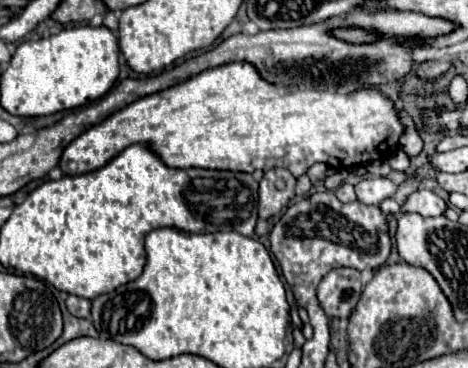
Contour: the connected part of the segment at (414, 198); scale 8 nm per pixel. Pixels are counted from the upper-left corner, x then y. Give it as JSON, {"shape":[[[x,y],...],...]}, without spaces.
{"shape":[[[416,190],[402,204],[402,212],[418,212],[422,216],[440,216],[444,210],[446,202],[430,190]]]}

